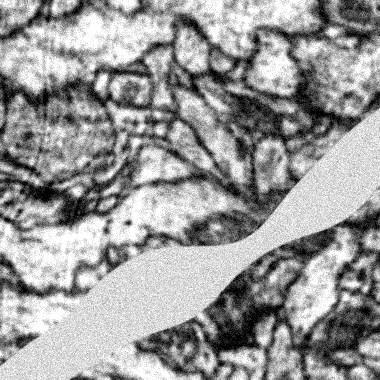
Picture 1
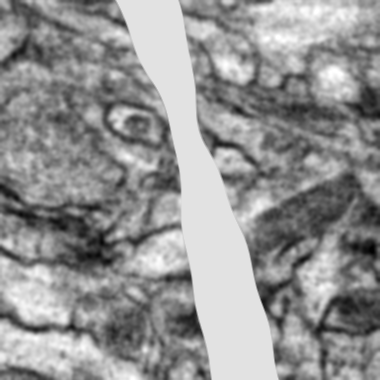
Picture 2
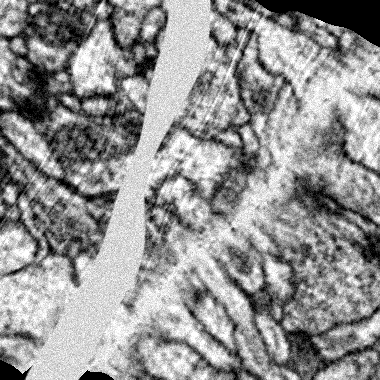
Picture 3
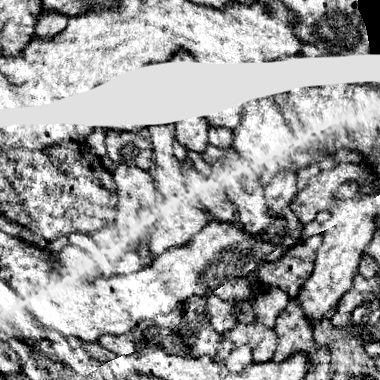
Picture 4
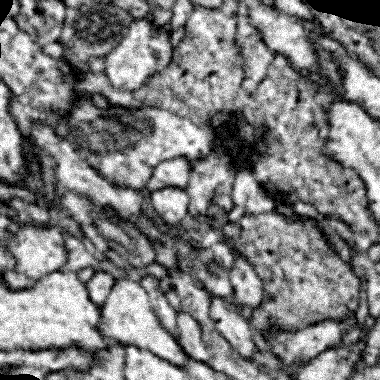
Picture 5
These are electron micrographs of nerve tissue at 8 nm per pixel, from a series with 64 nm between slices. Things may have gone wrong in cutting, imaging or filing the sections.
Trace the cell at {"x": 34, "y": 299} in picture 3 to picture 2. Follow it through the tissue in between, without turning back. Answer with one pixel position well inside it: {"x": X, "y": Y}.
{"x": 347, "y": 8}

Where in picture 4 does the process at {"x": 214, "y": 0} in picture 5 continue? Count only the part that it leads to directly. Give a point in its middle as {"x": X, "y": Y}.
{"x": 238, "y": 360}

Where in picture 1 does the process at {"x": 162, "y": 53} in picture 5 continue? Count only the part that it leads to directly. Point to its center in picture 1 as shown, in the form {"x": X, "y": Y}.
{"x": 310, "y": 302}

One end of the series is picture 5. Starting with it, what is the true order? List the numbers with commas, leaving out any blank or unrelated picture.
5, 3, 2, 1, 4

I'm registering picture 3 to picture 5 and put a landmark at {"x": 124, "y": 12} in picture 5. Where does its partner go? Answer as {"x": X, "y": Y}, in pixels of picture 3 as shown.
{"x": 92, "y": 12}

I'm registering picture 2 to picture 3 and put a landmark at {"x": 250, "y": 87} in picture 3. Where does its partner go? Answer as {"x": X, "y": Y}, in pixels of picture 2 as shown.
{"x": 141, "y": 338}

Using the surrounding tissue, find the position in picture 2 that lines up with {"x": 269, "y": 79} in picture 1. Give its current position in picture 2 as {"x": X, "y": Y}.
{"x": 323, "y": 89}

